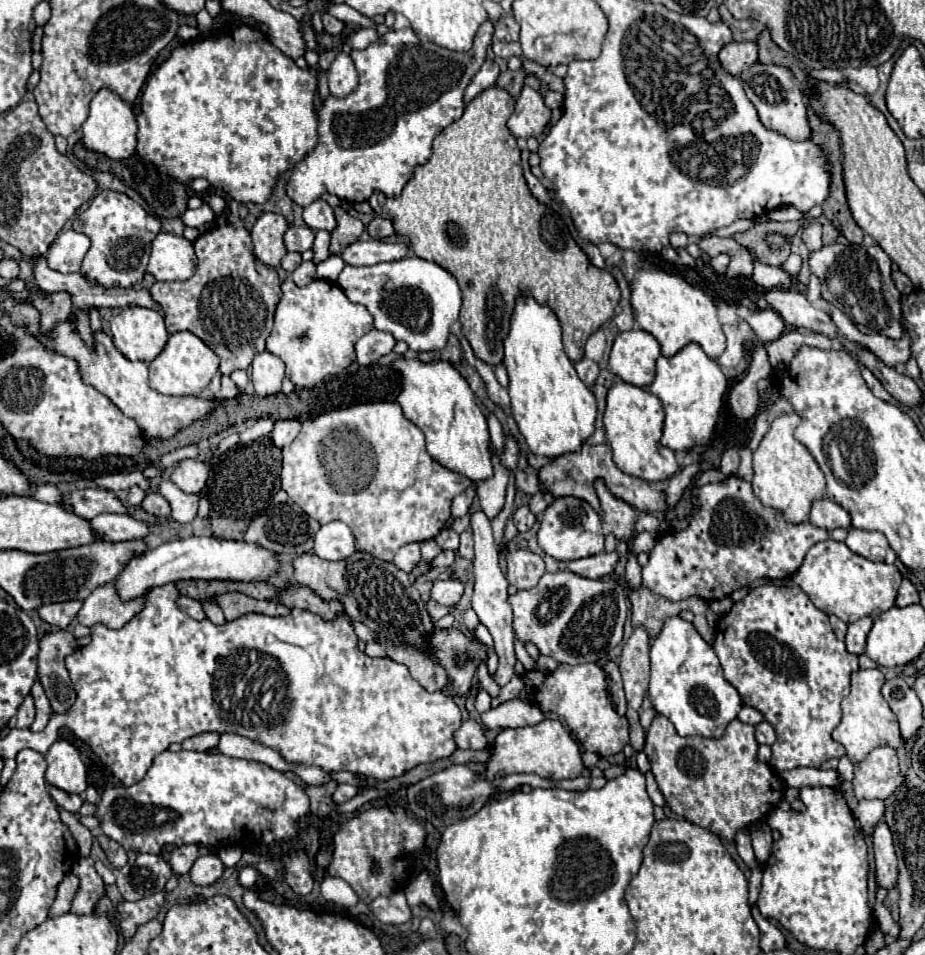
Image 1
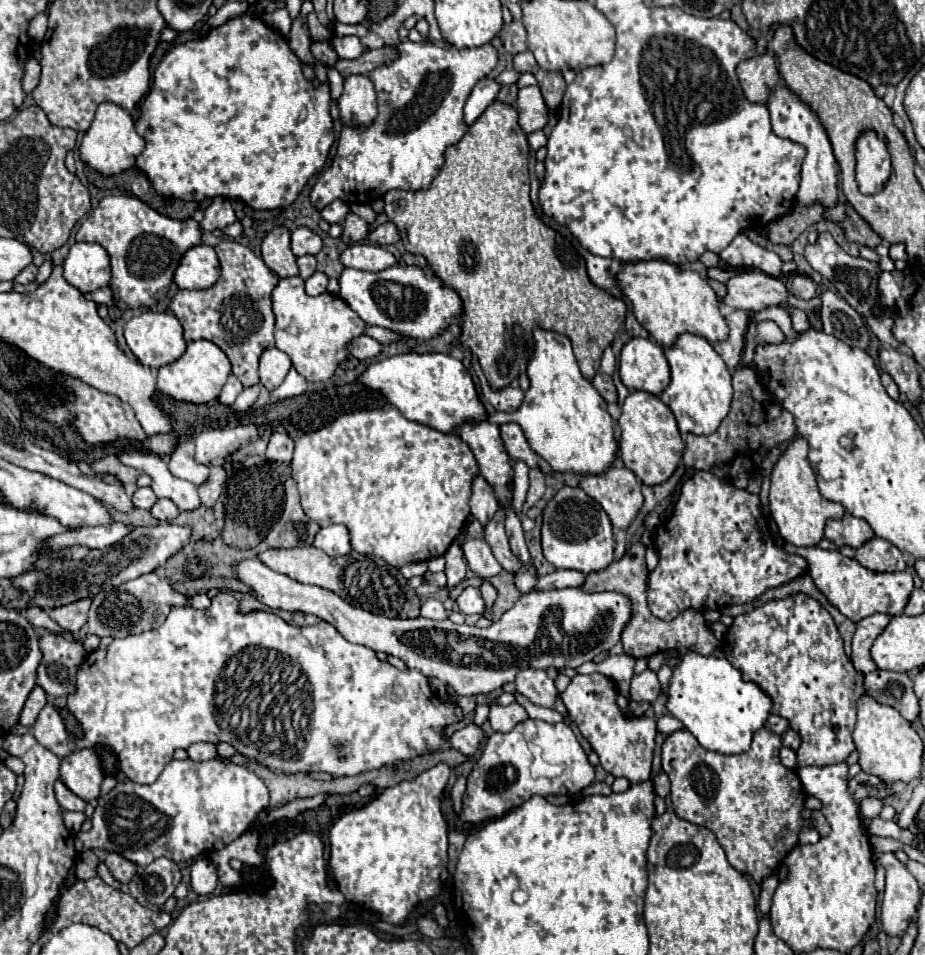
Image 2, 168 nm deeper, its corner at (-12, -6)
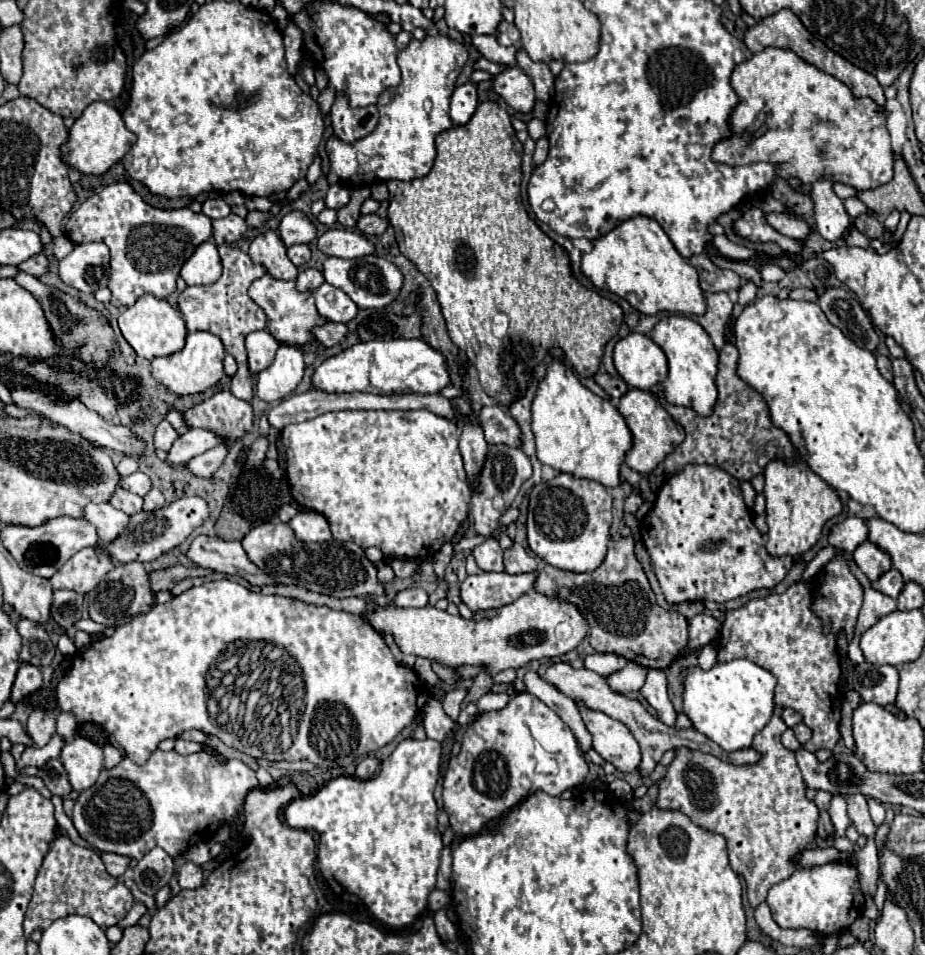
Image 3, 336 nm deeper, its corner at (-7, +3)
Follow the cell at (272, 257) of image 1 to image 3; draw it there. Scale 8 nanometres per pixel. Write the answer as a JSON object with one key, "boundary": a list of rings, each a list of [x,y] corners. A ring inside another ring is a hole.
{"boundary":[[[266,231],[258,235],[252,241],[248,255],[252,257],[254,263],[262,263],[268,269],[268,273],[276,279],[296,279],[298,275],[298,269],[288,259],[286,245],[282,243],[276,231]]]}

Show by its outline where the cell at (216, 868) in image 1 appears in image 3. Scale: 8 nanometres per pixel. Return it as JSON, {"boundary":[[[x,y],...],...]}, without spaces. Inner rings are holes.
{"boundary":[[[184,863],[178,871],[178,883],[182,889],[198,889],[204,883],[204,871],[196,863]]]}

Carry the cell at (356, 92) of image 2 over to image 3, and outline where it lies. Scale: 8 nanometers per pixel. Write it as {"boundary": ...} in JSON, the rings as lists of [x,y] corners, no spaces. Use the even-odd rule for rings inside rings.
{"boundary":[[[338,95],[332,105],[332,127],[334,135],[342,141],[356,141],[374,131],[378,123],[378,109],[370,107],[350,107],[346,95]]]}

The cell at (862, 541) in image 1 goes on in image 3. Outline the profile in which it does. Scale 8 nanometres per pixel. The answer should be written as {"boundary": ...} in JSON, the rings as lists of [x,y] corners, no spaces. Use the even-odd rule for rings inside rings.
{"boundary":[[[864,541],[862,545],[856,547],[856,551],[852,553],[856,565],[862,569],[862,573],[874,581],[878,579],[882,573],[886,573],[892,567],[892,559],[888,553],[884,553],[878,545]]]}

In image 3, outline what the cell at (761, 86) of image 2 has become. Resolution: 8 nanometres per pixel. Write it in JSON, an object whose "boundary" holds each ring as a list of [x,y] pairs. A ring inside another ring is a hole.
{"boundary":[[[766,47],[764,51],[752,55],[752,59],[742,61],[734,67],[732,87],[740,97],[740,105],[732,113],[732,131],[734,137],[718,143],[712,151],[712,159],[726,165],[746,165],[768,161],[778,165],[778,175],[798,177],[804,183],[804,191],[810,189],[810,183],[822,175],[832,175],[834,181],[852,185],[854,189],[876,189],[892,179],[892,147],[890,135],[886,131],[886,111],[878,113],[878,107],[870,99],[854,99],[852,91],[832,75],[818,71],[814,65],[804,63],[790,49]],[[760,125],[768,125],[768,133],[750,139],[750,133]]]}

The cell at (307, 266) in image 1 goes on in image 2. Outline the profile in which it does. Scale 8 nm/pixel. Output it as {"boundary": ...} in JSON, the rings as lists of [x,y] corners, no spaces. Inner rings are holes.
{"boundary":[[[315,272],[305,280],[305,292],[309,296],[319,296],[325,292],[325,288],[327,288],[327,276],[323,272]]]}

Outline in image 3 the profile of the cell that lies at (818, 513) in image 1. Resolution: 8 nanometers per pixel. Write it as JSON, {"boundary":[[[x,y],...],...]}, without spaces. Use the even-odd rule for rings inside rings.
{"boundary":[[[850,515],[844,521],[836,523],[828,535],[828,541],[832,547],[848,553],[852,553],[866,539],[868,539],[868,525],[866,525],[866,519],[858,515]]]}

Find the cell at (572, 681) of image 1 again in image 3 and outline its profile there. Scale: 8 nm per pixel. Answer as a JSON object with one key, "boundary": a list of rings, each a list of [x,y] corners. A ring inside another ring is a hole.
{"boundary":[[[582,701],[576,703],[582,721],[592,735],[592,747],[600,757],[612,763],[622,773],[634,773],[640,763],[640,747],[624,723],[614,721],[602,711],[588,709]]]}

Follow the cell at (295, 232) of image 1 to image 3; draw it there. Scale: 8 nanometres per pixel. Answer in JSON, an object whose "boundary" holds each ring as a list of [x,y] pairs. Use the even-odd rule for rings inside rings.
{"boundary":[[[302,211],[288,213],[280,221],[278,233],[280,233],[280,239],[284,241],[286,247],[292,247],[296,243],[310,243],[316,239],[316,227]]]}

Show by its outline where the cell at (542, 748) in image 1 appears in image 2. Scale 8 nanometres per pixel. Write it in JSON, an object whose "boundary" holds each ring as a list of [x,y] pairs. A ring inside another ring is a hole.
{"boundary":[[[543,720],[519,722],[511,732],[493,732],[481,756],[475,760],[473,770],[467,776],[467,788],[463,796],[463,806],[459,818],[467,824],[481,824],[493,818],[507,814],[511,808],[517,808],[531,796],[561,796],[561,794],[577,794],[583,788],[591,786],[595,780],[595,770],[587,760],[575,732],[565,722],[547,724]],[[533,746],[541,752],[541,758],[551,764],[549,778],[533,778],[531,764],[533,764]]]}

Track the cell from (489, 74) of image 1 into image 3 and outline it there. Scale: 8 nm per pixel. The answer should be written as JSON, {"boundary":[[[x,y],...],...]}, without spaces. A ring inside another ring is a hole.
{"boundary":[[[464,83],[454,89],[450,101],[450,117],[456,125],[464,125],[478,105],[478,91],[476,83]]]}

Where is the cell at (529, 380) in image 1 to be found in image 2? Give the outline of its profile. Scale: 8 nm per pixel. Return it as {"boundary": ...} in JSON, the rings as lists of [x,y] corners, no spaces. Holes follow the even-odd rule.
{"boundary":[[[535,330],[535,354],[527,366],[531,380],[525,400],[513,414],[489,414],[487,420],[493,424],[517,422],[531,448],[553,468],[553,472],[571,474],[601,474],[615,460],[617,438],[613,418],[607,412],[607,402],[599,396],[589,380],[579,372],[577,360],[571,350],[567,336]]]}

